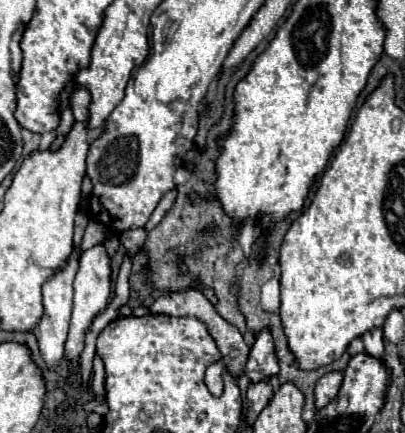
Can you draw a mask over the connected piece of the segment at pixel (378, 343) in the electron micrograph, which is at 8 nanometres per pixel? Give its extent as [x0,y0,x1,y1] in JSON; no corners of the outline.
[362,329,384,359]

